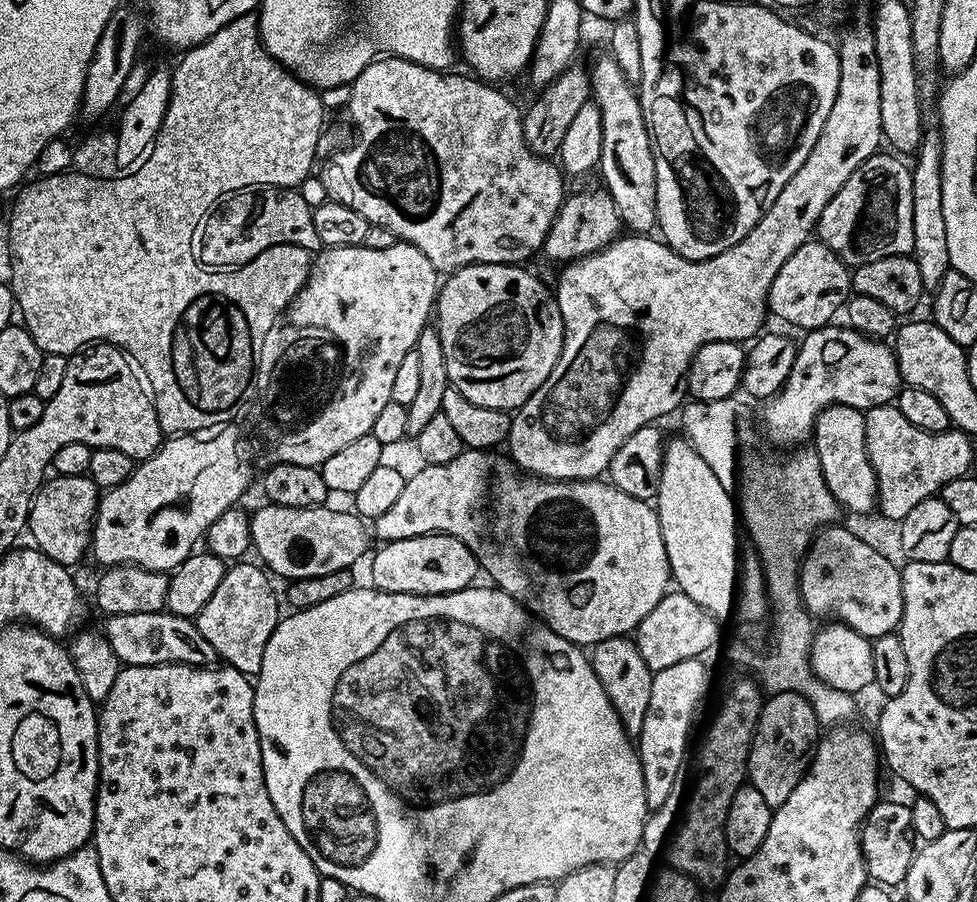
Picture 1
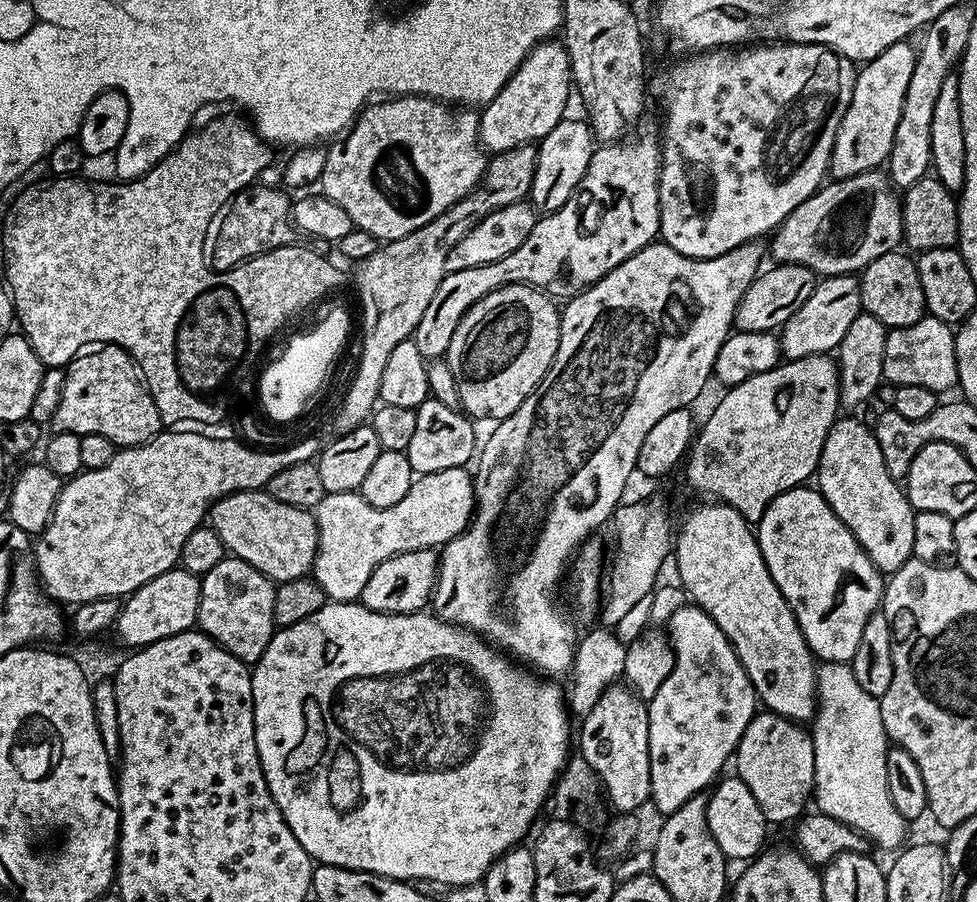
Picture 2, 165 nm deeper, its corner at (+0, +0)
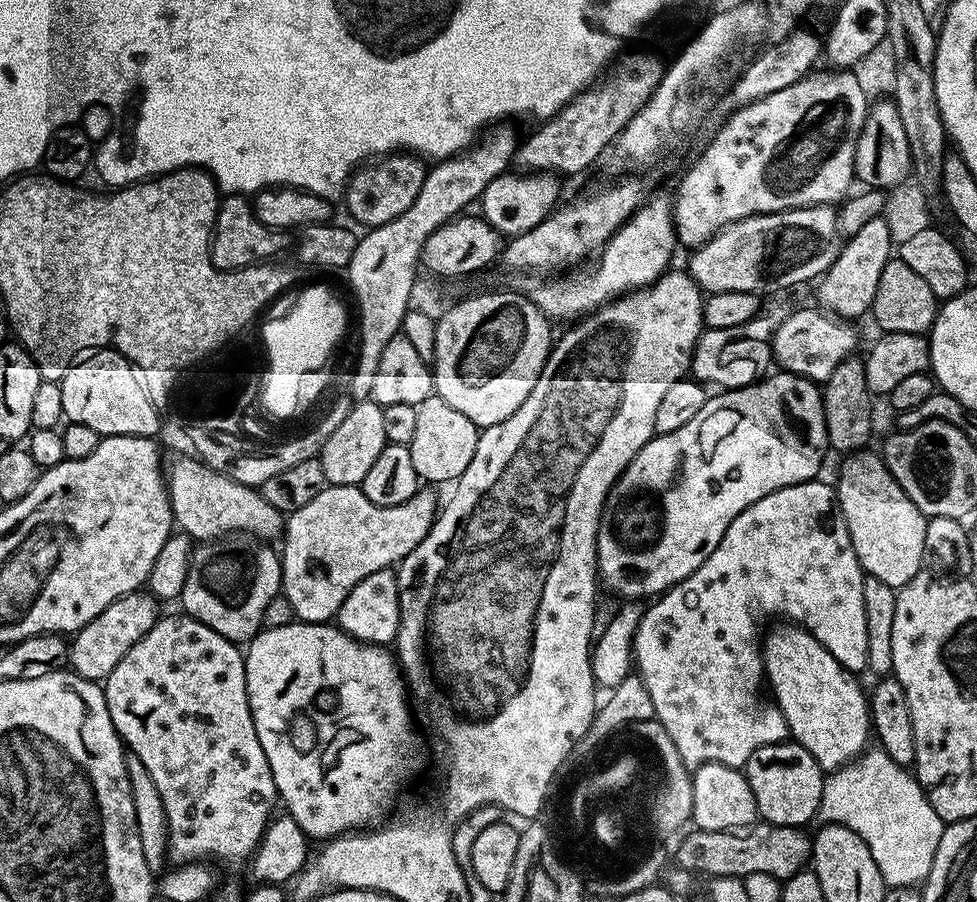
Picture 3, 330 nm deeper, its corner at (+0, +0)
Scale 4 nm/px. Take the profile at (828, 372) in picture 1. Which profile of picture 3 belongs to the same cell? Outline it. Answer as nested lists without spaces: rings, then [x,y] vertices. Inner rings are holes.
[[[776,370],[757,380],[755,384],[747,384],[745,388],[729,388],[719,394],[709,395],[702,410],[698,410],[698,414],[694,414],[694,418],[690,418],[690,422],[686,422],[686,426],[682,426],[670,434],[653,435],[652,439],[646,442],[646,446],[642,446],[642,450],[638,450],[638,454],[634,454],[630,466],[626,466],[626,470],[609,490],[596,535],[596,570],[599,583],[603,587],[605,584],[610,591],[617,592],[622,596],[620,598],[627,598],[629,601],[643,601],[644,596],[659,597],[690,574],[694,574],[694,570],[698,570],[698,566],[702,566],[702,562],[706,562],[706,558],[710,558],[710,554],[714,554],[714,550],[718,546],[718,542],[722,542],[730,522],[734,522],[734,518],[738,518],[738,514],[742,514],[742,510],[746,510],[751,504],[758,502],[758,498],[766,498],[766,494],[774,494],[774,490],[782,490],[786,486],[817,479],[821,475],[820,467],[824,464],[824,452],[828,451],[824,397],[815,380],[807,380],[805,376],[795,376],[792,372]]]

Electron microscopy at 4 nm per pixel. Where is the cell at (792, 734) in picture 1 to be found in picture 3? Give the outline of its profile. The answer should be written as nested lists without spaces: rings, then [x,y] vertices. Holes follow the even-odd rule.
[[[781,742],[762,746],[750,754],[742,771],[750,782],[750,790],[754,790],[756,811],[761,821],[782,826],[804,826],[812,815],[815,817],[819,813],[826,772],[800,744]]]

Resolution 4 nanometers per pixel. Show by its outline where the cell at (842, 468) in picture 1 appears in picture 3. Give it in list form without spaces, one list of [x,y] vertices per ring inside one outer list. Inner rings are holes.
[[[861,450],[847,453],[841,460],[844,461],[840,464],[840,477],[834,480],[834,487],[840,513],[850,530],[854,554],[858,554],[860,567],[867,575],[898,590],[922,571],[929,517],[898,486],[884,464],[883,455]]]

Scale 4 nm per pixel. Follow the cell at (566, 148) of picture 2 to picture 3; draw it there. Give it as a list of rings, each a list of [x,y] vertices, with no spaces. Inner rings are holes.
[[[509,170],[503,176],[494,178],[490,186],[486,186],[478,201],[478,208],[481,208],[479,211],[482,213],[483,220],[490,226],[494,226],[494,230],[498,230],[501,237],[521,236],[534,230],[534,226],[541,224],[561,203],[559,182],[561,183],[550,172],[517,174]]]

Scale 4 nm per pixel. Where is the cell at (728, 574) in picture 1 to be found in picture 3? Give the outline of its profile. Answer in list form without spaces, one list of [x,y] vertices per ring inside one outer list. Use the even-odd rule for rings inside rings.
[[[784,622],[781,628],[765,635],[762,640],[762,669],[766,684],[772,687],[772,696],[776,699],[779,715],[783,723],[792,731],[791,739],[800,744],[825,770],[841,768],[843,764],[851,764],[861,752],[869,747],[872,730],[872,713],[868,711],[869,693],[859,684],[857,673],[843,668],[810,633],[792,622]]]

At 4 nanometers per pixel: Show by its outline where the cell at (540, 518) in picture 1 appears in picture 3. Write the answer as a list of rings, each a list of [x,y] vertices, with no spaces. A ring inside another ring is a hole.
[[[329,484],[322,494],[306,502],[302,510],[291,513],[282,529],[284,552],[282,548],[279,553],[280,582],[282,595],[290,602],[293,617],[306,624],[329,623],[342,602],[346,602],[346,594],[350,594],[350,590],[358,586],[362,578],[374,574],[374,570],[392,568],[405,560],[410,550],[414,550],[414,546],[426,538],[437,515],[438,503],[432,492],[418,490],[398,506],[378,506],[366,498],[363,487]]]

